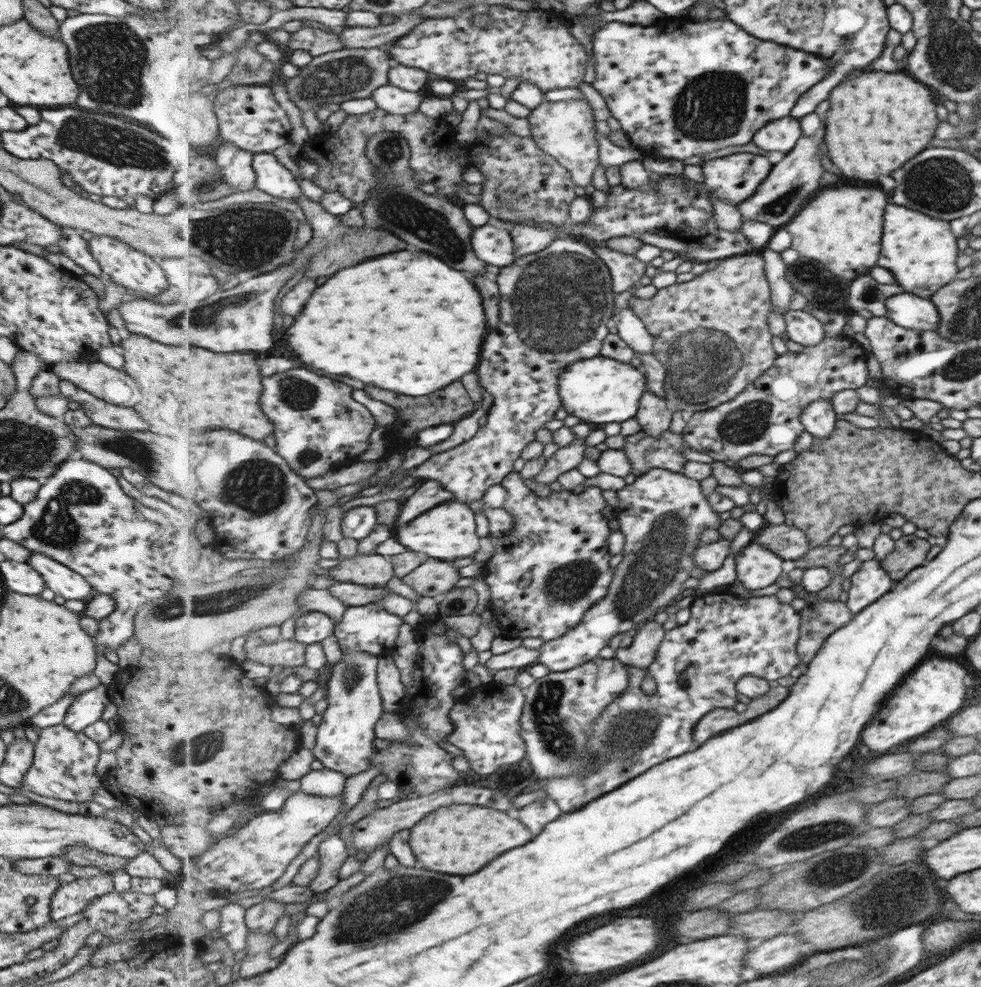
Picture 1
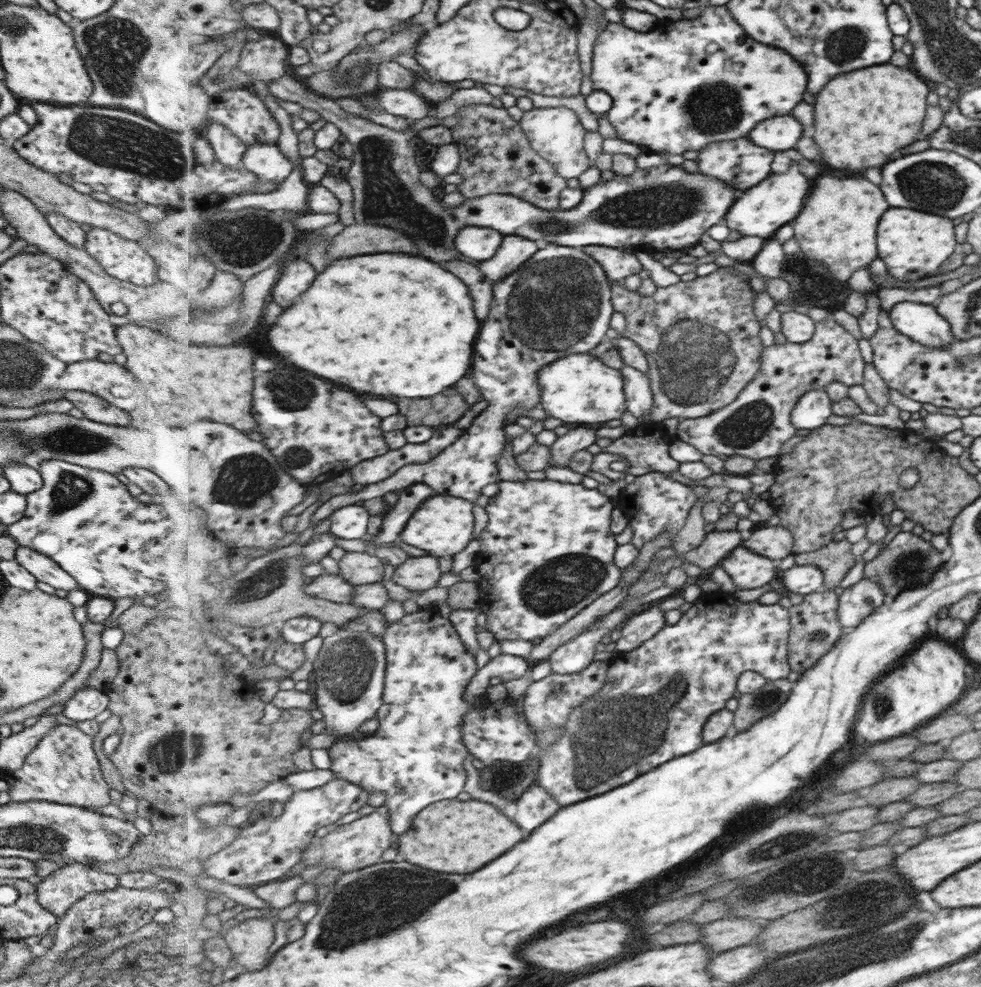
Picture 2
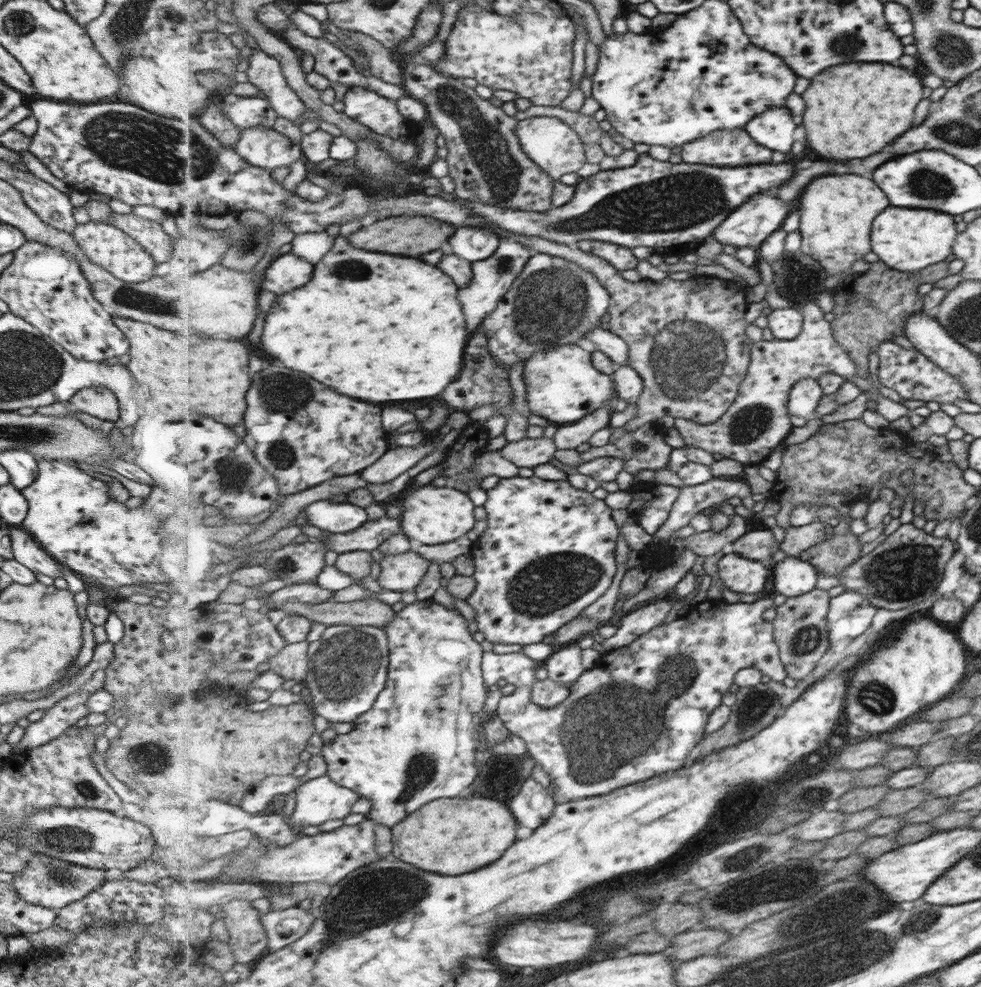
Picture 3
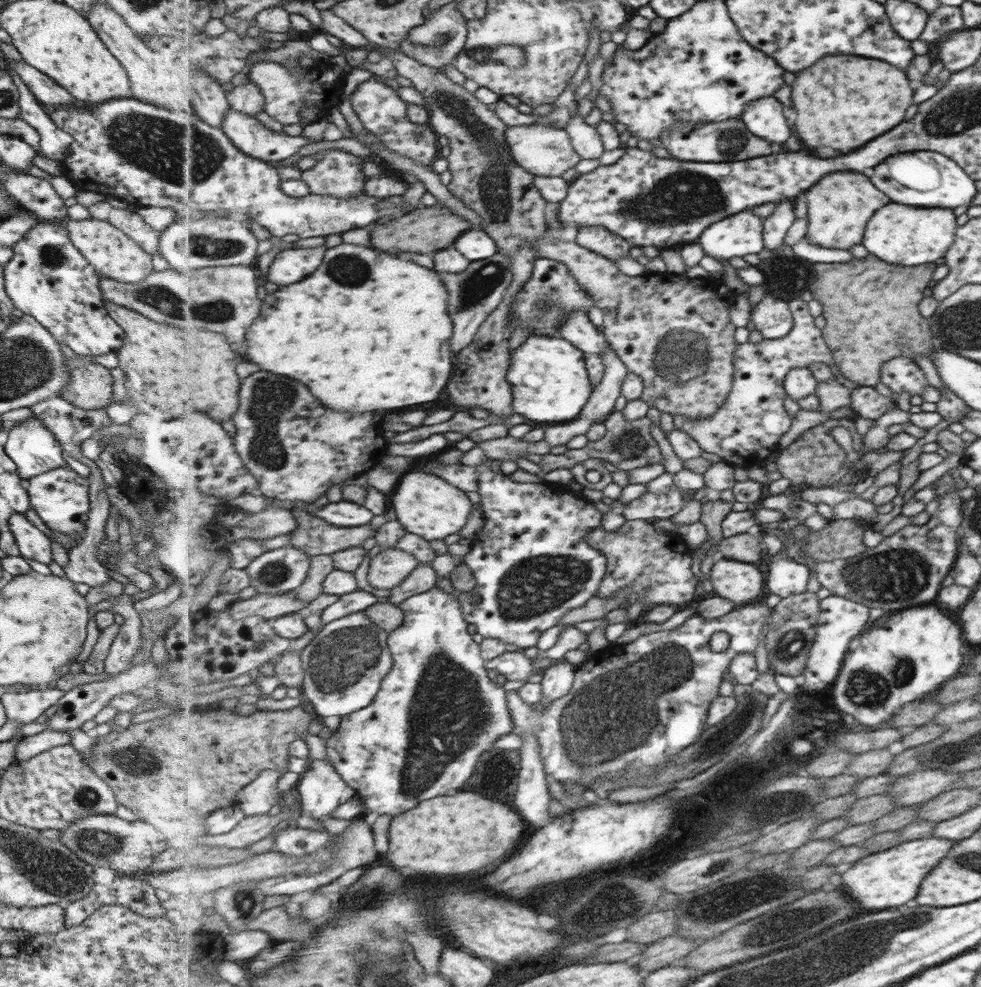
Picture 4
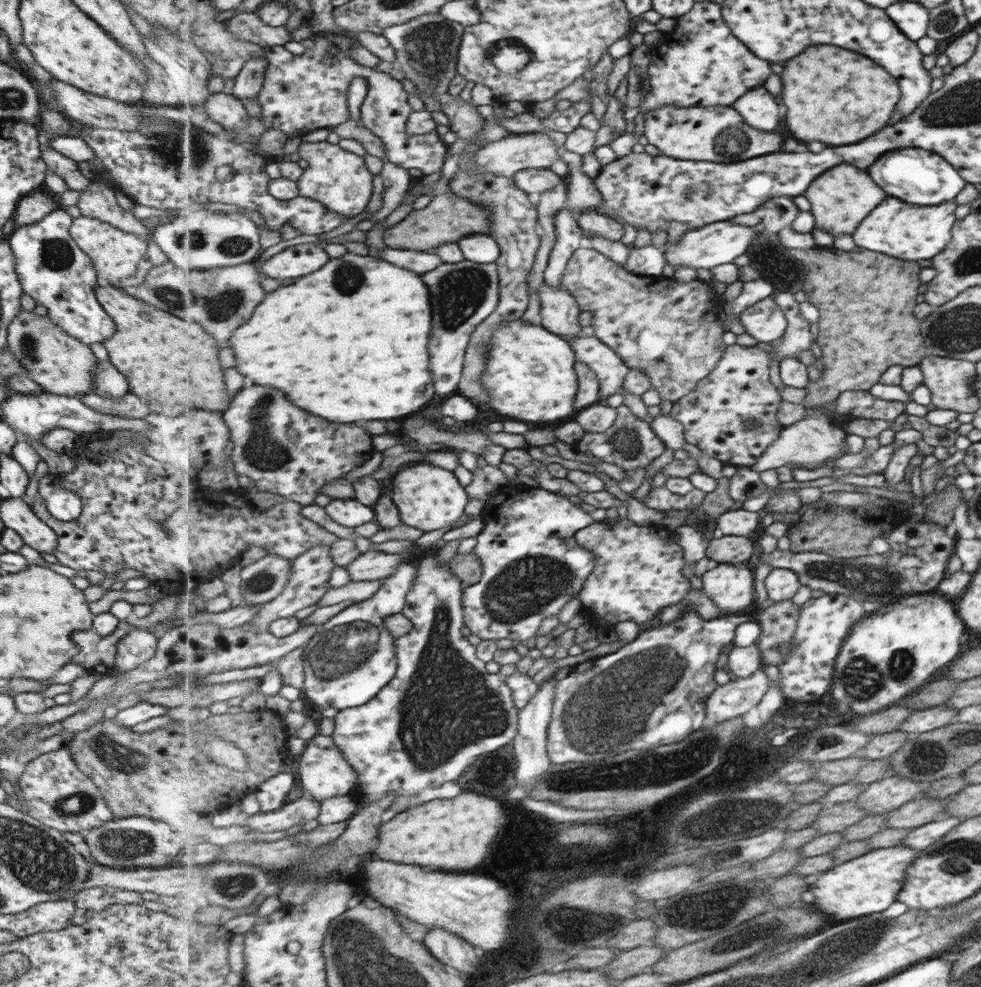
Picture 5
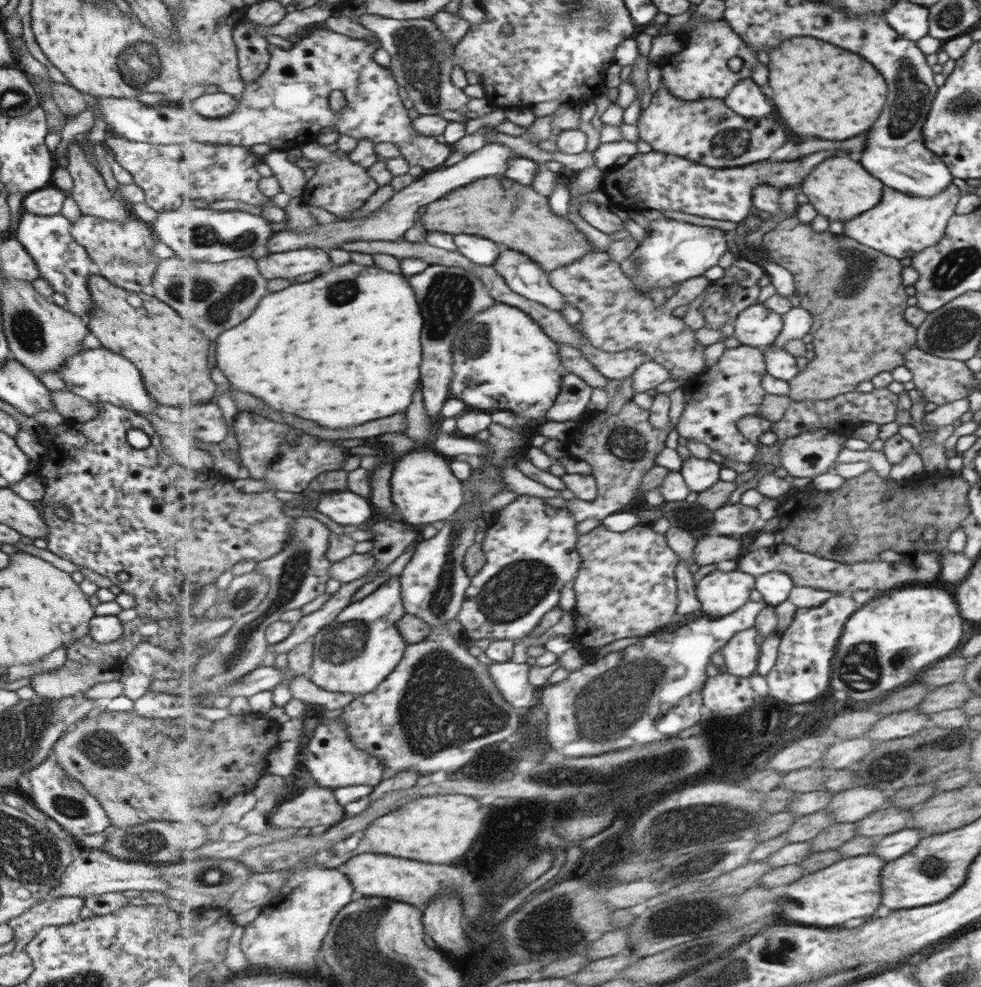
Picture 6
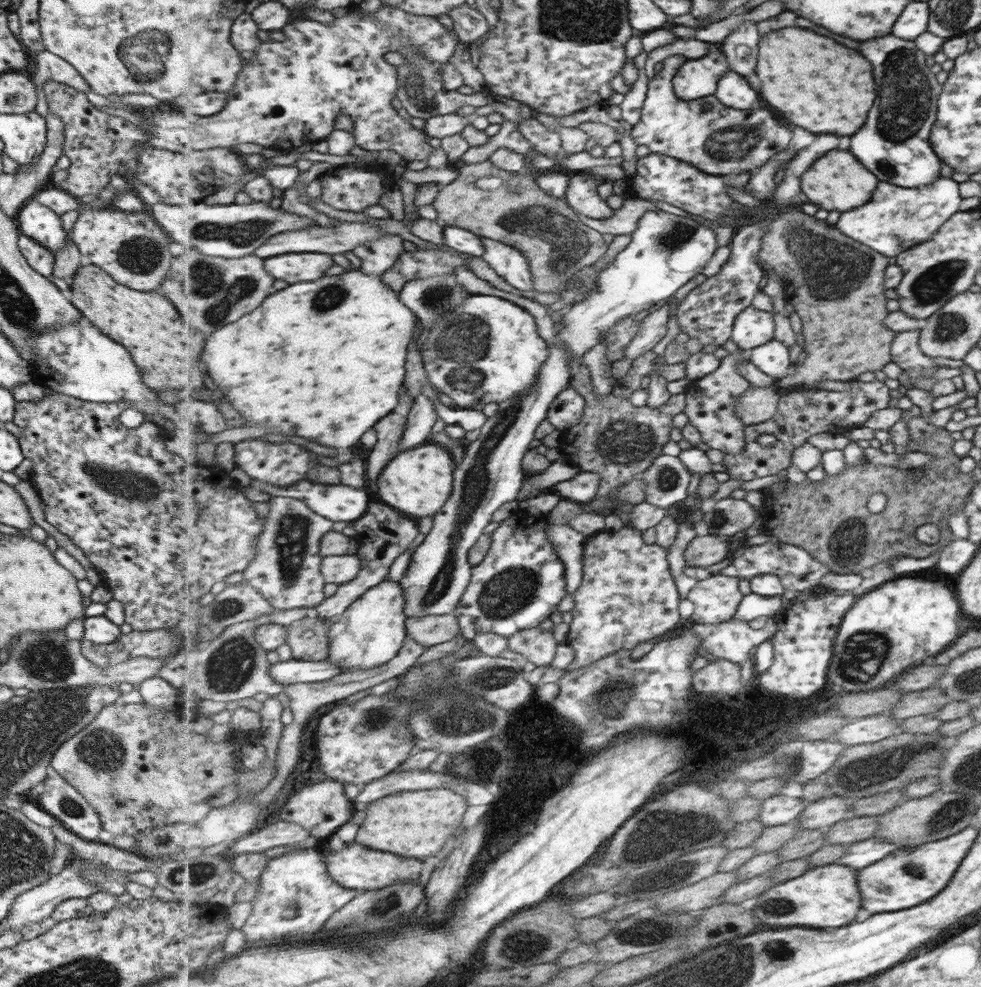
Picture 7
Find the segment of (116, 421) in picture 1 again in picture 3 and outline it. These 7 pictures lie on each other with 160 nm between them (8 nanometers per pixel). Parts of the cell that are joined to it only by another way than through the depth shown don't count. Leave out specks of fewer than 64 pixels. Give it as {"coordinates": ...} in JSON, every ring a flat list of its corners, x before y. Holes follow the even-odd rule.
{"coordinates":[[87,387,78,390,68,402,76,410,99,420,115,422,118,419,117,398,108,388]]}

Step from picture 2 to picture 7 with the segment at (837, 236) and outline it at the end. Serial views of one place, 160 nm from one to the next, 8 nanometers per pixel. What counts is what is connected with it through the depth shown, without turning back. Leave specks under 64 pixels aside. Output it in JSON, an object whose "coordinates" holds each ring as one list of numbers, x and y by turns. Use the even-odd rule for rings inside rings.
{"coordinates":[[831,150,803,174,803,192,825,210,847,212,865,204,875,190,875,176,867,172,847,150]]}

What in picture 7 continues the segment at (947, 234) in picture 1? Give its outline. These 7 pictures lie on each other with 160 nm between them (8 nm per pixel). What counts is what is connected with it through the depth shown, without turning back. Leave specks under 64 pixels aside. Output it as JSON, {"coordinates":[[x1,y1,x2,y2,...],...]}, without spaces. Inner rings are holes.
{"coordinates":[[939,177,929,184,917,188,903,188,879,182,875,196,863,208,851,208,841,214,837,228,861,244,867,244,883,256,895,256,934,235,951,216,957,214,957,182]]}

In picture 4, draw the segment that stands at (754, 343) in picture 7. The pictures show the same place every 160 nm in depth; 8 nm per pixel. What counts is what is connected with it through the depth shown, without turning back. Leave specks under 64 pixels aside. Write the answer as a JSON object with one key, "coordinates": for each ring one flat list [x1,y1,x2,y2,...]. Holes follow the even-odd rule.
{"coordinates":[[765,294,764,298,752,308,751,315,750,320,756,330,769,340,789,335,794,327,790,304,784,300,777,300,769,294]]}

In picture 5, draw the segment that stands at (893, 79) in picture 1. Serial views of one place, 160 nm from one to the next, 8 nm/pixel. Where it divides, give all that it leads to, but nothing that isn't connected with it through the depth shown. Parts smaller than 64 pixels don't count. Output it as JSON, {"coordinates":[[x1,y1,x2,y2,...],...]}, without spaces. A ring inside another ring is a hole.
{"coordinates":[[819,44,807,48,807,52,795,56,785,64,783,98,789,106,787,126,805,142,825,142,833,146,845,146,867,138,879,130,891,116,895,102,899,100,899,88,895,80,865,56,849,52,839,46],[865,102,863,110,847,110,847,104]]}

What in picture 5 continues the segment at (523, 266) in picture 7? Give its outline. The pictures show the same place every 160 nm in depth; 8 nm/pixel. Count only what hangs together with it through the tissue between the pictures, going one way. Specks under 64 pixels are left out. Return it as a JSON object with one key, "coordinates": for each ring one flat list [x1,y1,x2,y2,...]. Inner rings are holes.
{"coordinates":[[545,284,538,288,541,301,542,325,565,340,576,339,581,334,579,314,581,305,576,298,561,287]]}

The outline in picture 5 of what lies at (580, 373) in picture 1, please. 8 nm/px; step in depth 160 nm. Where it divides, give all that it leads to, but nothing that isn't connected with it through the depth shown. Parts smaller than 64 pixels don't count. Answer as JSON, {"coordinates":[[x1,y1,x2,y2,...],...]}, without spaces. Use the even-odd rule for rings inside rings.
{"coordinates":[[517,319,503,321,490,340,491,354,487,356,486,369,482,374,490,399,488,405,498,416,507,415,513,419,529,422,550,422,554,425,572,420,575,416,574,400,579,390,578,373,575,370,575,350,568,340,541,325,527,324]]}

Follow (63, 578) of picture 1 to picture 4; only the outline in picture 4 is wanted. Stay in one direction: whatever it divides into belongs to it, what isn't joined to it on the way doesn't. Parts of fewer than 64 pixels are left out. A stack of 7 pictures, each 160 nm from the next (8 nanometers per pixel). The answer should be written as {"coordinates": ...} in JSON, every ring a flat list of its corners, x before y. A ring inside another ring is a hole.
{"coordinates":[[12,511,7,518,7,528,13,535,21,558,34,560,46,566,52,561,51,544,47,536,27,521,25,515]]}

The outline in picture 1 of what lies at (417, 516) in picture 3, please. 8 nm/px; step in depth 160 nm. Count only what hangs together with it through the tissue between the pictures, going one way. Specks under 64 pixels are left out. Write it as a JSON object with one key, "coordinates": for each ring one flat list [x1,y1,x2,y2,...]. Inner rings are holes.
{"coordinates":[[451,500,425,512,423,516,415,518,411,524,396,529,398,542,414,552,425,552,430,558,442,561,455,562,461,558,473,558,481,546,481,537,478,535,476,513,469,508,468,503]]}

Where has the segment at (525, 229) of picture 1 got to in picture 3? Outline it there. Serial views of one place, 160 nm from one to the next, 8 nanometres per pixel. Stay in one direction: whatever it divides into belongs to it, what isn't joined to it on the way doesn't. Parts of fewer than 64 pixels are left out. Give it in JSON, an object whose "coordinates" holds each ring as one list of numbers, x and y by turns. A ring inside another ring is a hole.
{"coordinates":[[503,238,500,240,499,248,493,256,472,263,473,282,467,288,459,290,459,298,463,302,463,312,467,316,467,328,471,332,481,328,485,319,497,308,499,301,511,290,514,280,519,278,527,261,535,254,535,251,525,246,522,242]]}

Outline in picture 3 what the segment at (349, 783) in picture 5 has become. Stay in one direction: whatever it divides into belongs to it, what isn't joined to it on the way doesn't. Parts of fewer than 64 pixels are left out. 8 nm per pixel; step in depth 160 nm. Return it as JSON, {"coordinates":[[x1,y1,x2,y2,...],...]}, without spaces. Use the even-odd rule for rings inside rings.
{"coordinates":[[328,774,306,781,295,792,296,802,292,811,288,813,291,824,293,824,292,826,300,838,305,835,299,830,297,824,318,827,319,824,329,822,329,820,347,818,351,814,353,804,362,797,355,790,351,790,351,788,347,788,345,785,340,785,337,781,334,781]]}

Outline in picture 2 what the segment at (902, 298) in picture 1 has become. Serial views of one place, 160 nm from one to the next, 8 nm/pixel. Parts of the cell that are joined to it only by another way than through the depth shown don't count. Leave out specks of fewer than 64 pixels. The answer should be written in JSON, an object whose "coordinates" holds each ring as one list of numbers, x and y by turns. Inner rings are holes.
{"coordinates":[[909,301,896,303,888,310,893,328,923,347,941,349,955,342,950,323,934,308,934,304,921,304]]}

